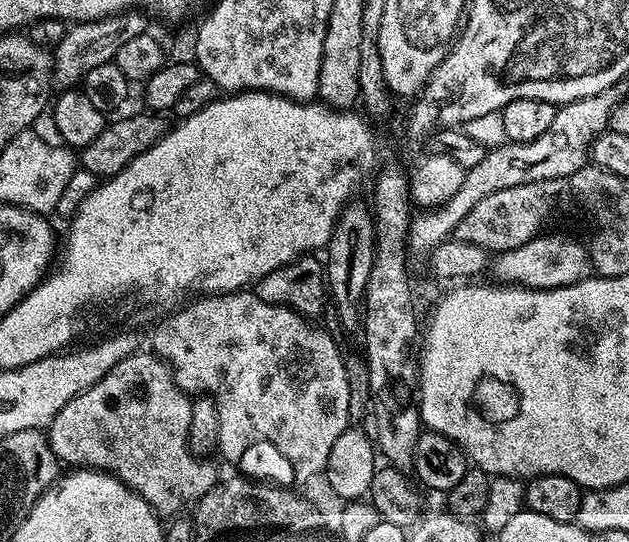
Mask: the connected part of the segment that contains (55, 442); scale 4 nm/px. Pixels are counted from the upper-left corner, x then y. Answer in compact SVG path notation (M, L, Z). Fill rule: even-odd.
M135 352L116 368L112 368L92 388L80 392L50 422L48 441L50 451L58 457L59 463L70 468L89 468L111 474L122 481L160 516L181 515L187 508L201 503L202 498L217 485L220 475L216 467L205 457L190 450L190 425L194 402L191 395L180 390L174 383L169 366L153 352Z

